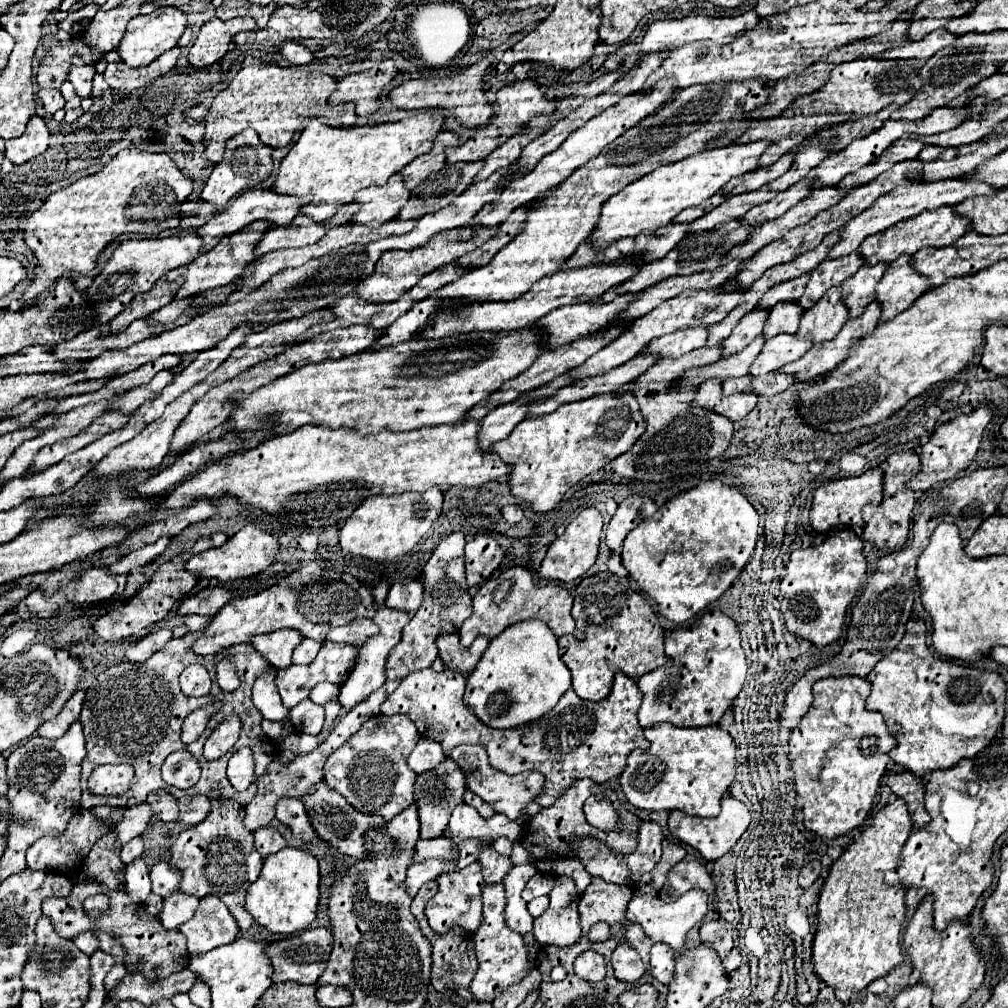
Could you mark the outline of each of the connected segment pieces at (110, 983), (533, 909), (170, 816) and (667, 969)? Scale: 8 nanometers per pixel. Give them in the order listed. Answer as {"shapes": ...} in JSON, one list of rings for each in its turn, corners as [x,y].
{"shapes":[[[[116,964],[116,966],[112,966],[112,970],[106,974],[106,978],[104,978],[104,986],[110,990],[110,988],[114,988],[124,976],[126,976],[126,968],[122,966],[122,964]]],[[[540,896],[540,898],[536,898],[534,902],[530,902],[528,904],[528,912],[536,918],[536,916],[540,916],[542,912],[544,912],[544,908],[550,904],[550,898],[548,896]]],[[[154,790],[146,798],[148,806],[152,808],[152,814],[162,822],[174,822],[178,818],[178,804],[176,798],[172,798],[166,790]]],[[[654,944],[652,946],[652,960],[650,960],[650,972],[652,976],[662,982],[662,984],[670,984],[670,980],[674,980],[674,954],[670,952],[670,948],[666,944]]]]}

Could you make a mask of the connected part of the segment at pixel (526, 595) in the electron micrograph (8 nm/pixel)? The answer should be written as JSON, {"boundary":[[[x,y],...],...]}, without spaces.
{"boundary":[[[512,566],[504,572],[500,572],[496,578],[486,580],[480,586],[480,590],[476,592],[472,602],[474,602],[474,612],[460,628],[462,646],[470,646],[474,642],[474,638],[480,634],[484,634],[488,638],[496,638],[508,626],[522,622],[522,620],[530,620],[530,618],[538,618],[538,620],[546,622],[556,636],[578,634],[576,622],[572,620],[572,614],[570,614],[572,594],[558,584],[546,584],[546,586],[534,584],[530,572],[522,566]]]}

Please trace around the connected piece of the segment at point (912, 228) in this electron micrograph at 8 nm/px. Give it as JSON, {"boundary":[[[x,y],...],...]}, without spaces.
{"boundary":[[[942,206],[936,210],[920,212],[918,216],[910,220],[902,220],[900,224],[894,224],[892,228],[886,228],[884,232],[876,232],[868,236],[868,240],[860,244],[860,254],[864,256],[868,264],[894,262],[900,254],[916,254],[924,246],[936,246],[936,248],[950,246],[968,230],[970,230],[968,220],[964,220],[964,216],[956,216],[956,212],[952,212],[952,206]]]}

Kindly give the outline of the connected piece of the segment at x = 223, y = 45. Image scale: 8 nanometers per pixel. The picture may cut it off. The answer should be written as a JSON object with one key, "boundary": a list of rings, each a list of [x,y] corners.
{"boundary":[[[248,16],[232,18],[232,20],[220,20],[220,18],[208,20],[206,24],[202,24],[188,52],[188,62],[194,68],[206,68],[218,62],[228,52],[228,44],[232,36],[248,30],[256,30],[256,22]]]}

